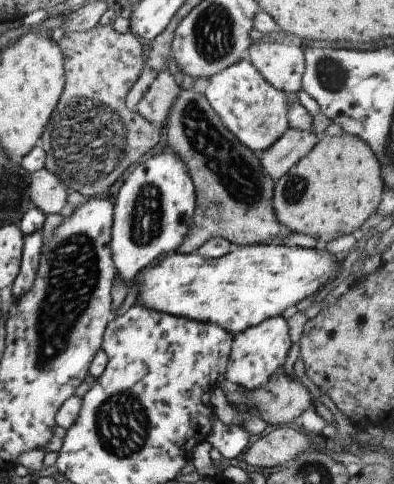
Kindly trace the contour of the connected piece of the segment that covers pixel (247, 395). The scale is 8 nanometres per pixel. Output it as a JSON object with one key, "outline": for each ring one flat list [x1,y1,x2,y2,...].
{"outline":[[284,367,279,368,277,375,271,378,265,386,261,386,261,388,245,390,241,388,241,386,235,387,233,384,228,385,227,388,228,401,232,405,246,404,257,408,257,410,261,412,261,417,265,420,269,429,270,427,281,427,282,425,289,424,289,422,293,422,299,414,314,407,309,390,303,386,298,377,295,378,286,374]]}

